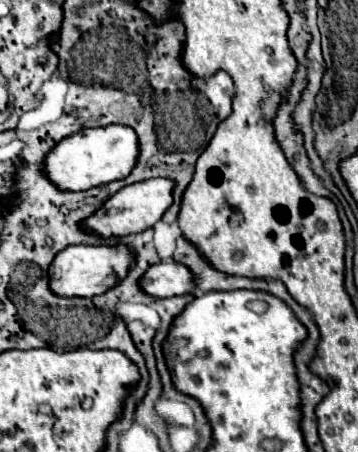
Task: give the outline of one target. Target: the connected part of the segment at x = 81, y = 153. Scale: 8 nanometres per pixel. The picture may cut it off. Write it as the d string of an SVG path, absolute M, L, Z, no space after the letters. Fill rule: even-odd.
M111 124L105 128L83 128L81 132L55 144L55 148L43 160L43 170L59 190L81 192L129 176L133 164L137 164L137 152L137 134L129 126Z

